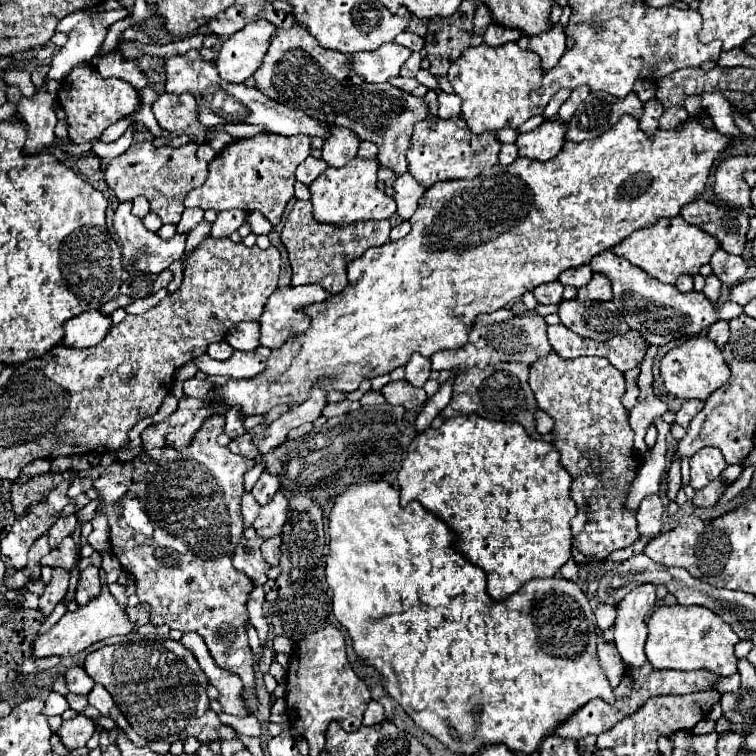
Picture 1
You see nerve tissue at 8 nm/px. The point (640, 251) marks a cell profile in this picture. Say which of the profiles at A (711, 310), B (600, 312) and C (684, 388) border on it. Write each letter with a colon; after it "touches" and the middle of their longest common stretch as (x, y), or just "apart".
A: touches (641, 268)
B: apart
C: apart

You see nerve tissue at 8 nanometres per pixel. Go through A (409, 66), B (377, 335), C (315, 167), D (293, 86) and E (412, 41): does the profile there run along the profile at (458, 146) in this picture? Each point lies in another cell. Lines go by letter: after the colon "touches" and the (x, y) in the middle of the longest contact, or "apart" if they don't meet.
A: apart
B: touches (463, 178)
C: apart
D: touches (410, 141)
E: apart

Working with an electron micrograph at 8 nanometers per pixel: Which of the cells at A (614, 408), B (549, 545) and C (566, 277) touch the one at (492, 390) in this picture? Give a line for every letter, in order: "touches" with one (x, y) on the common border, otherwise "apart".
A: touches (530, 388)
B: touches (496, 420)
C: apart

